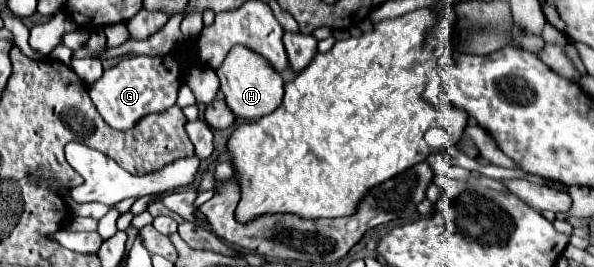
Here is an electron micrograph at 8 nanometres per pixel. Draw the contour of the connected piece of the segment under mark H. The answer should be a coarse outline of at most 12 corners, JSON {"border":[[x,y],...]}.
{"border":[[247,47],[217,69],[229,109],[243,119],[273,113],[281,75]]}

